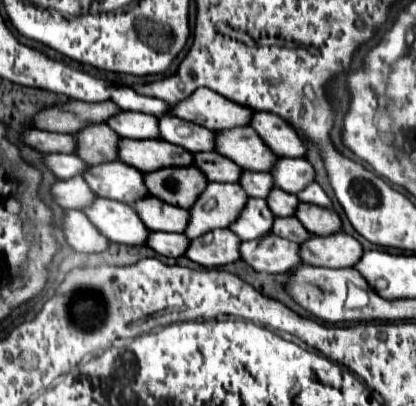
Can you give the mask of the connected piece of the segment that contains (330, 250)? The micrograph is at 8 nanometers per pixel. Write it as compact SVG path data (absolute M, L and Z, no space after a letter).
M334 232L328 236L312 236L300 244L298 254L304 264L326 268L350 268L358 262L362 246L346 232Z

